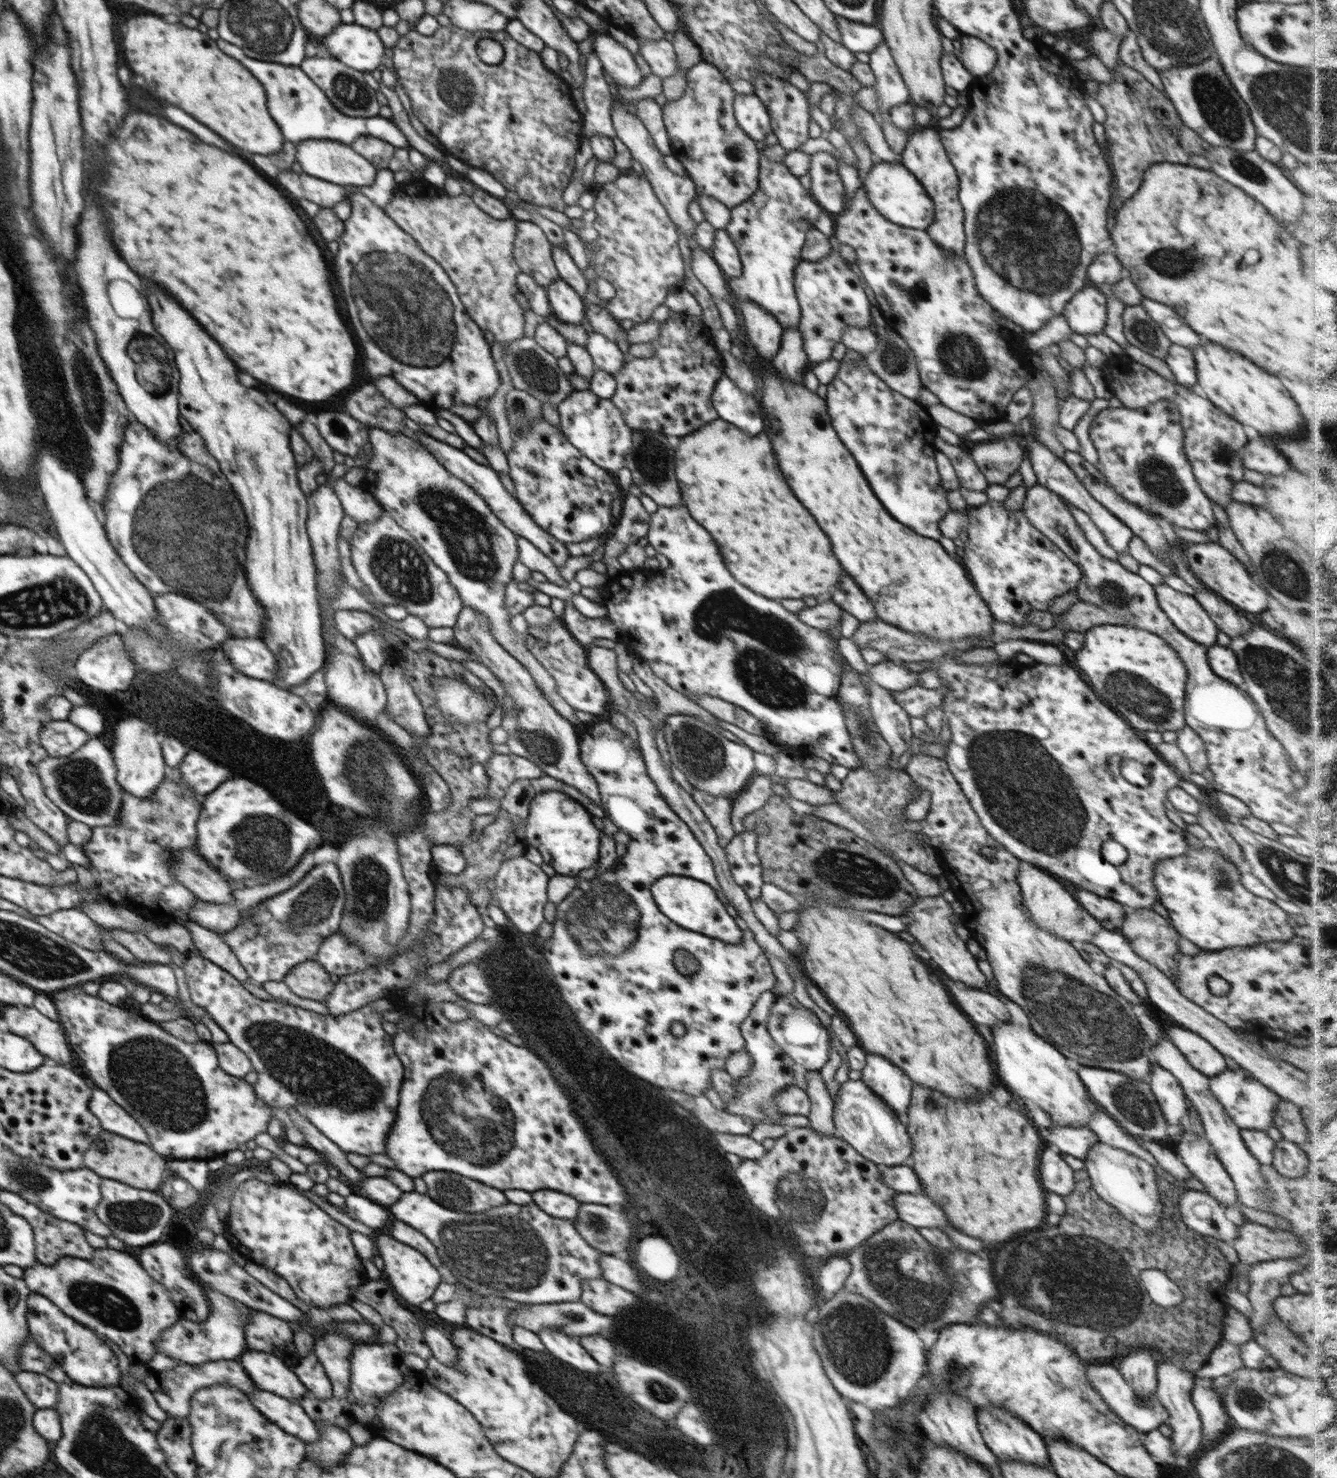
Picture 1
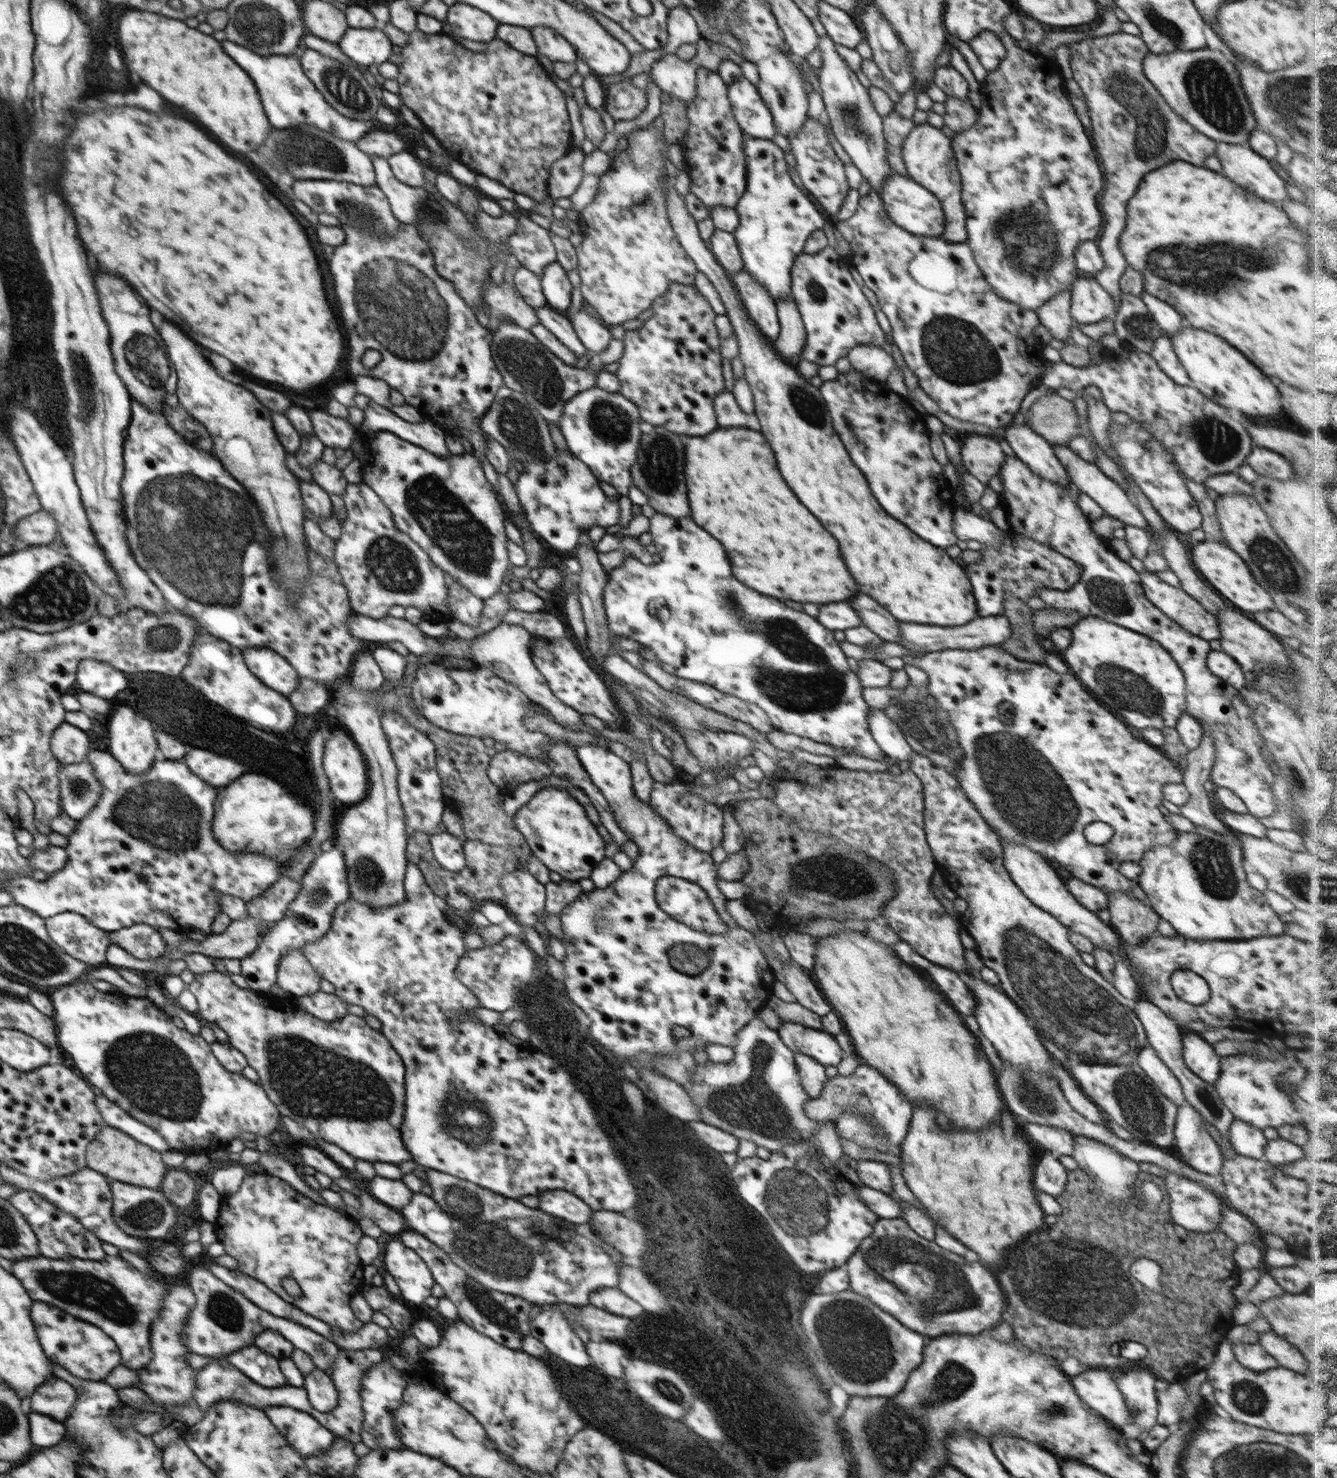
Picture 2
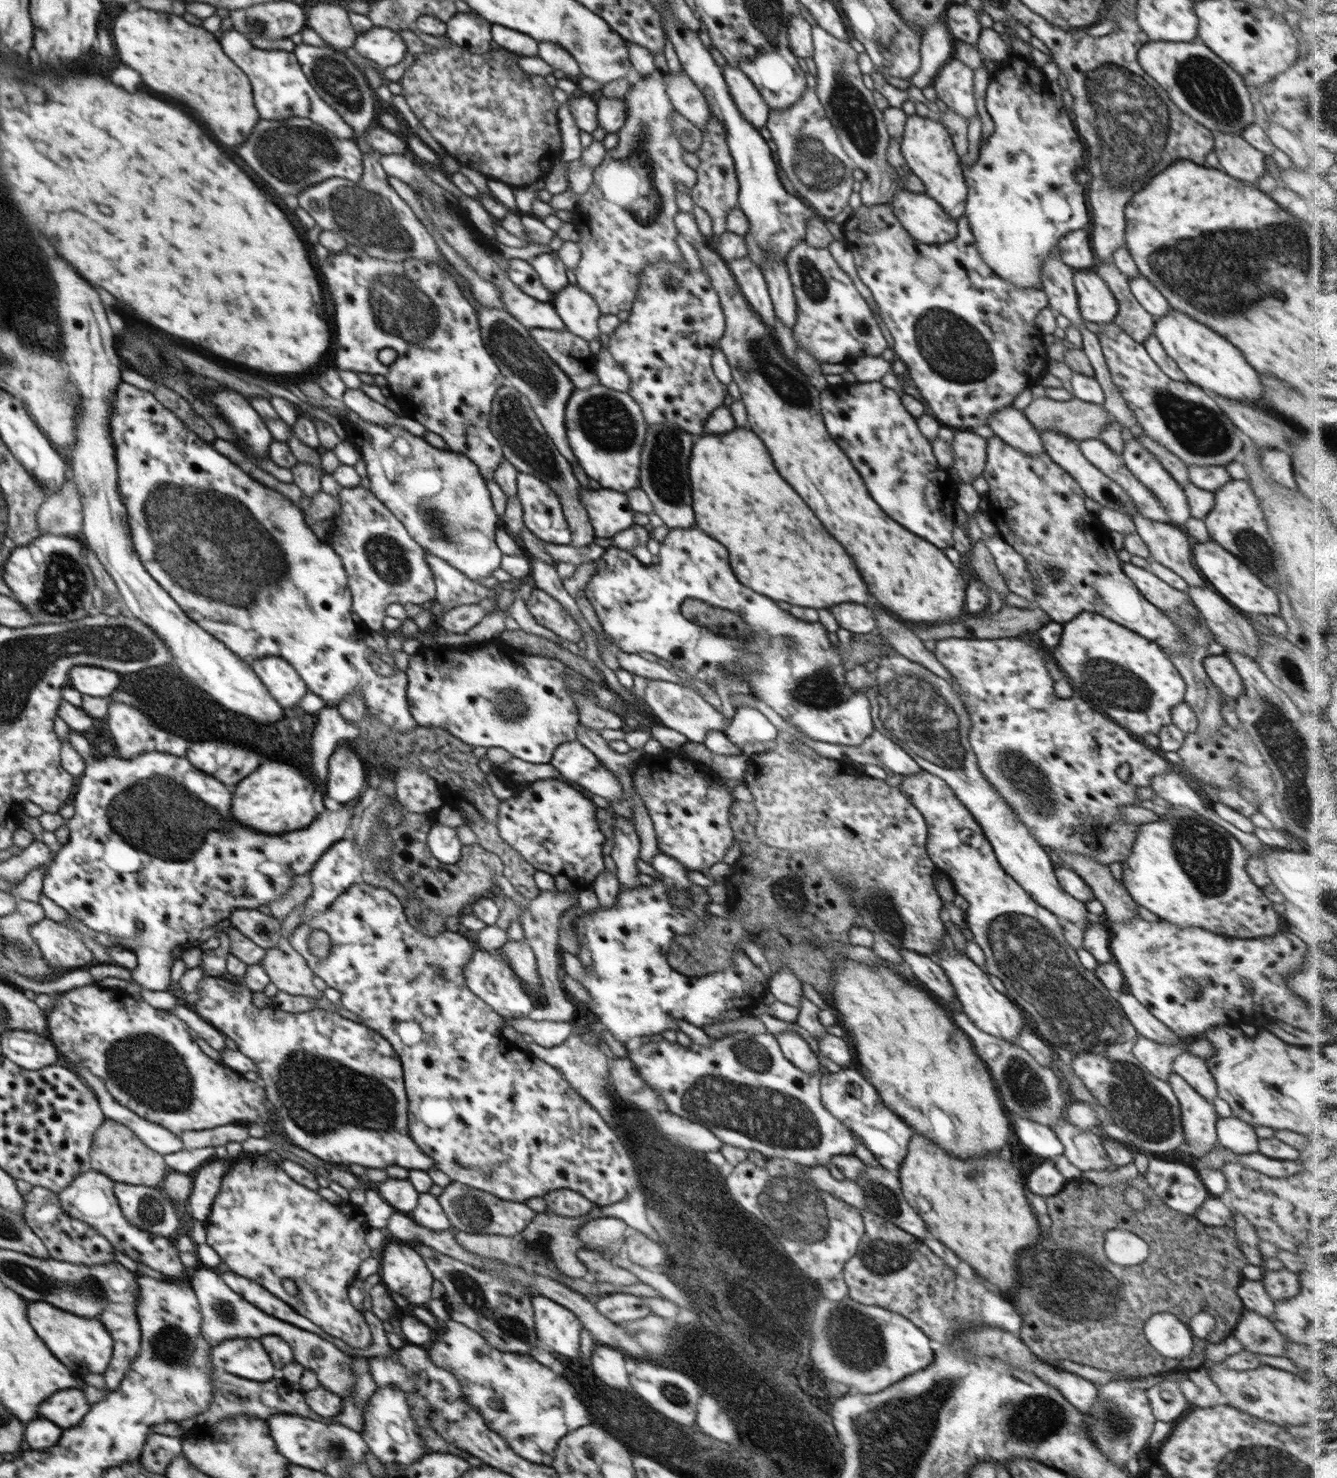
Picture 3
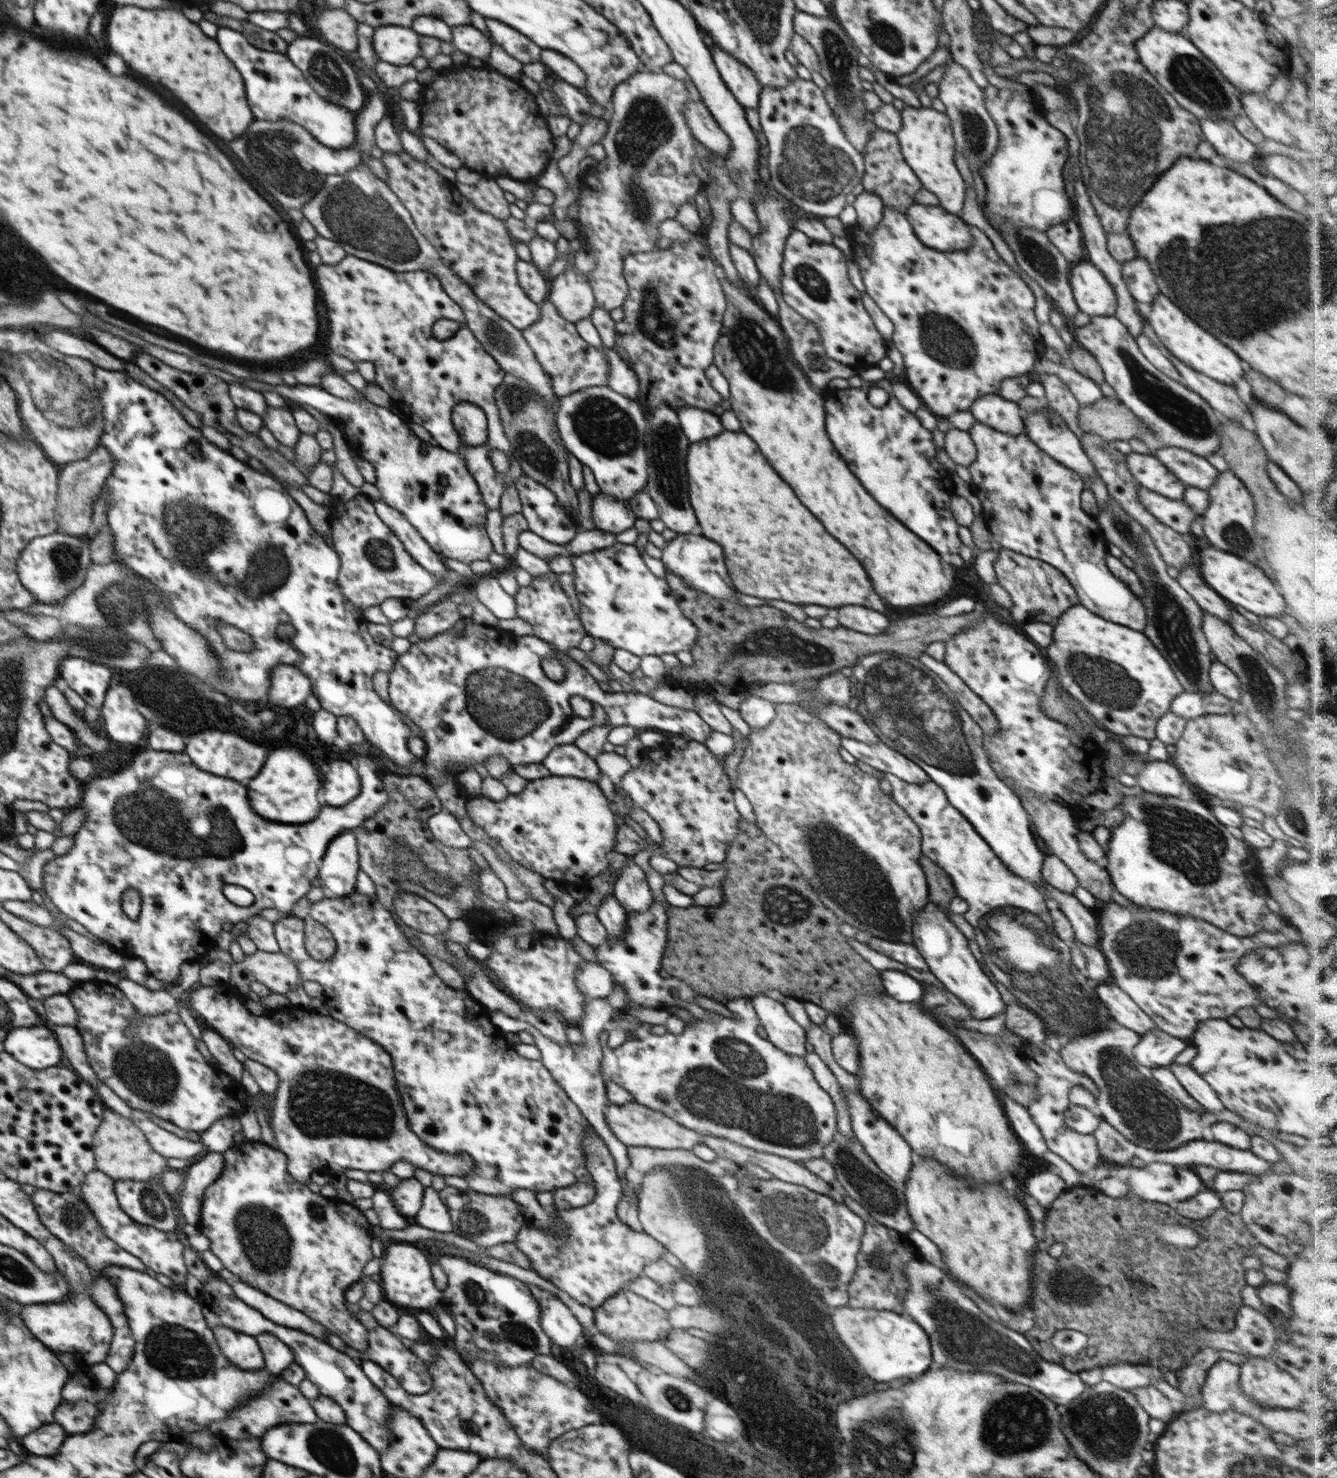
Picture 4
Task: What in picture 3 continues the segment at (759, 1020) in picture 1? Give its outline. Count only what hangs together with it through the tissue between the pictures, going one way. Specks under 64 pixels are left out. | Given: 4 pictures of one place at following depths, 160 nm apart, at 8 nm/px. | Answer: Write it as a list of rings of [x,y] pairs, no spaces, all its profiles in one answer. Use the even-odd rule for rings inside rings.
[[[736,1032],[733,1034],[727,1034],[724,1038],[712,1040],[713,1044],[710,1046],[701,1046],[697,1042],[691,1042],[690,1047],[684,1047],[680,1043],[672,1043],[663,1040],[658,1043],[642,1044],[640,1049],[636,1052],[629,1051],[627,1057],[630,1058],[630,1062],[634,1064],[634,1070],[638,1072],[638,1076],[641,1076],[646,1082],[648,1087],[652,1087],[659,1095],[663,1096],[666,1103],[667,1110],[671,1113],[678,1115],[679,1117],[688,1119],[689,1121],[706,1126],[716,1138],[718,1138],[724,1144],[728,1144],[734,1147],[738,1147],[744,1150],[758,1150],[765,1156],[774,1156],[776,1158],[784,1158],[793,1160],[796,1163],[800,1163],[803,1166],[810,1167],[813,1165],[826,1165],[832,1157],[838,1155],[852,1155],[856,1144],[854,1144],[854,1138],[850,1134],[850,1130],[847,1126],[840,1122],[836,1116],[831,1112],[828,1112],[821,1101],[820,1079],[822,1074],[820,1072],[814,1073],[814,1075],[808,1075],[798,1069],[781,1051],[781,1046],[776,1040],[775,1036],[771,1033],[766,1034],[746,1034],[746,1032]]]

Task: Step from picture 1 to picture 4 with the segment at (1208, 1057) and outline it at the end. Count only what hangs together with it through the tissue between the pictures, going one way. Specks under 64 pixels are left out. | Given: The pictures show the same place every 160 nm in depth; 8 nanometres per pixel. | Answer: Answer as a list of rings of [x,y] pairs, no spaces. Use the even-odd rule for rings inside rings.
[[[1173,1063],[1168,1068],[1176,1076],[1178,1082],[1189,1092],[1189,1095],[1196,1101],[1196,1104],[1202,1105],[1203,1112],[1217,1113],[1221,1112],[1225,1106],[1218,1098],[1217,1092],[1194,1070],[1191,1066]]]

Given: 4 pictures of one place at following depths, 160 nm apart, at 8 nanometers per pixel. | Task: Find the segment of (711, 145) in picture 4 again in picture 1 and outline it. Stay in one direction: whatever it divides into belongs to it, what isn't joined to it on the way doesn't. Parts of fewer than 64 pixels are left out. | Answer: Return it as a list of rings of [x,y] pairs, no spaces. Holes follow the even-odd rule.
[[[639,40],[640,53],[652,68],[652,74],[664,80],[680,72],[678,58],[668,40]]]

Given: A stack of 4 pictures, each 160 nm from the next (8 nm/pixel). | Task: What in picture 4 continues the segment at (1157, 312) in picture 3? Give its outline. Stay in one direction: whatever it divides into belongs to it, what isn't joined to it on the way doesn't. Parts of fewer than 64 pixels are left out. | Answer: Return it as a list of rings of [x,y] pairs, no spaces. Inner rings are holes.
[[[1136,256],[1123,263],[1121,269],[1128,290],[1135,300],[1138,303],[1152,304],[1160,292],[1149,262]]]

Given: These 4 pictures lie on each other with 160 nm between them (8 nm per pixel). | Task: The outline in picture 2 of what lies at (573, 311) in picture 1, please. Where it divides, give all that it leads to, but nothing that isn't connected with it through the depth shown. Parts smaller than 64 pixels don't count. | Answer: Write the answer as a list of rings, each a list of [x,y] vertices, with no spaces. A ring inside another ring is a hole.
[[[556,260],[551,262],[540,276],[548,306],[563,313],[571,305],[571,296],[575,291],[566,273]]]

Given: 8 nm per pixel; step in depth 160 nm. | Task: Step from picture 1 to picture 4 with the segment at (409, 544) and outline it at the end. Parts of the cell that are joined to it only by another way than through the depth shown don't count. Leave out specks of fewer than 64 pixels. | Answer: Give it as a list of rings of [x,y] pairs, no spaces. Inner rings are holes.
[[[362,493],[335,506],[332,536],[329,542],[340,560],[338,588],[342,596],[363,610],[379,606],[390,599],[418,601],[441,583],[420,564],[417,564],[392,530],[376,515],[373,501]]]

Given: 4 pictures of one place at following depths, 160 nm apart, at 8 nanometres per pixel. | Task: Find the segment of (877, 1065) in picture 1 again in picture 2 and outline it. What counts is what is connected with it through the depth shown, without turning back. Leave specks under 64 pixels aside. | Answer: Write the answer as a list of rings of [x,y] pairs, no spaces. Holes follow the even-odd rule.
[[[858,1066],[851,1076],[836,1076],[827,1078],[823,1084],[821,1095],[818,1098],[808,1099],[805,1102],[805,1113],[812,1120],[834,1121],[844,1113],[860,1113],[866,1117],[882,1136],[887,1144],[888,1154],[898,1163],[900,1146],[906,1138],[910,1128],[910,1119],[913,1113],[913,1104],[899,1088],[882,1076],[876,1068]]]

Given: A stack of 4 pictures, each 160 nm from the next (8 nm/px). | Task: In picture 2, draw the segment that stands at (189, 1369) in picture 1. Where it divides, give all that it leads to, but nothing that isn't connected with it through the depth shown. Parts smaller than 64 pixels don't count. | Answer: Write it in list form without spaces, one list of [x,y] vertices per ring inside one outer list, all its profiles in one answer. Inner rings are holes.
[[[215,1359],[197,1370],[195,1387],[189,1402],[182,1406],[170,1407],[168,1414],[175,1414],[178,1421],[191,1426],[202,1420],[208,1408],[222,1400],[242,1400],[256,1408],[286,1406],[286,1388],[262,1388],[236,1368],[230,1368],[230,1364],[226,1364],[223,1359]]]

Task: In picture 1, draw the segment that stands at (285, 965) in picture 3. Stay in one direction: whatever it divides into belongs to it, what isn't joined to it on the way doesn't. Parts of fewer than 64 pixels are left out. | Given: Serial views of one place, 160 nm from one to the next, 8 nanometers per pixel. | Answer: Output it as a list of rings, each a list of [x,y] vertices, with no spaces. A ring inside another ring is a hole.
[[[310,960],[297,964],[282,981],[296,996],[324,1003],[335,987],[329,975],[322,964]]]

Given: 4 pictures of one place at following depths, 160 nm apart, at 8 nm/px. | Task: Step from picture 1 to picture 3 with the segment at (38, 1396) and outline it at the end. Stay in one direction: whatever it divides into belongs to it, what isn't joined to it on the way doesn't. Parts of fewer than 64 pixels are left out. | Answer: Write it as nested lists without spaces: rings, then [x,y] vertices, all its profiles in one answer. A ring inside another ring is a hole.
[[[70,1388],[70,1390],[58,1392],[58,1396],[54,1396],[54,1400],[50,1400],[50,1404],[42,1402],[40,1408],[42,1412],[40,1413],[44,1418],[58,1424],[60,1428],[72,1428],[81,1422],[90,1407],[91,1405],[88,1404],[80,1389]]]

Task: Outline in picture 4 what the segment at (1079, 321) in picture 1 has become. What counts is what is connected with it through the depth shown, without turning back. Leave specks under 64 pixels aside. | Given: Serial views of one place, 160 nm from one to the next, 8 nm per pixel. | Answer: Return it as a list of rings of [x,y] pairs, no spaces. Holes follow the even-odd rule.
[[[1087,259],[1070,265],[1069,281],[1080,312],[1094,316],[1114,316],[1117,296],[1106,277]]]

